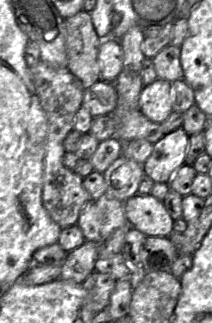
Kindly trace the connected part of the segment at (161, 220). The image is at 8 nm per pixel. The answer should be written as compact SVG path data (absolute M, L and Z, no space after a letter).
M136 194L123 205L127 223L146 236L167 237L173 230L174 219L154 196Z

